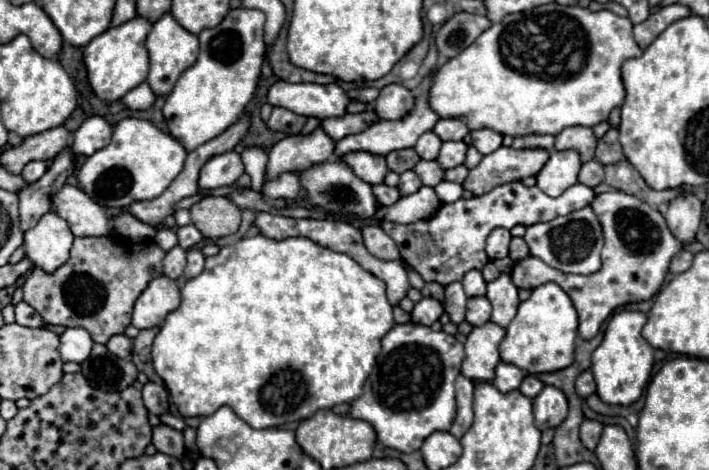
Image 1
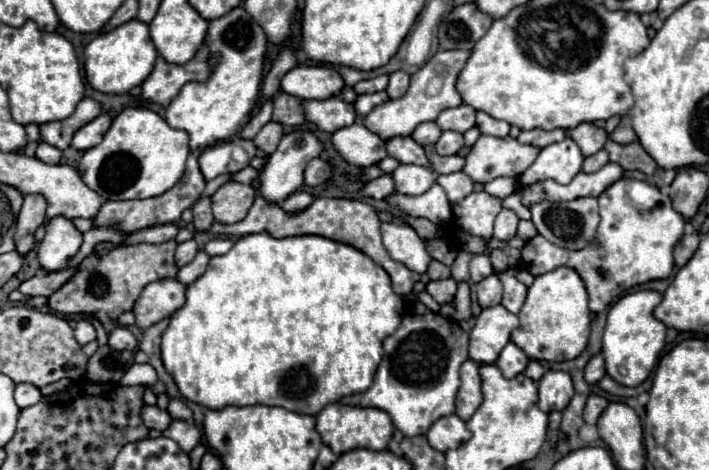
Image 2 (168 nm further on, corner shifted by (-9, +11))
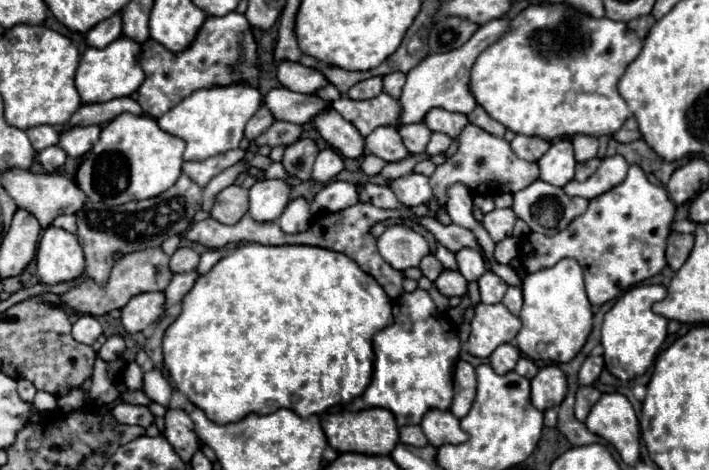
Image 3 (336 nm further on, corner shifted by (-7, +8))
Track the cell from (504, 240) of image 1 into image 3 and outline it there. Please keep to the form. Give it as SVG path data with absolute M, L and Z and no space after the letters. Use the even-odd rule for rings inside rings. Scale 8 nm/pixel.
M494 209L492 213L484 215L482 225L490 233L490 237L498 243L498 241L506 239L508 235L512 235L514 221L516 221L516 215L512 209Z

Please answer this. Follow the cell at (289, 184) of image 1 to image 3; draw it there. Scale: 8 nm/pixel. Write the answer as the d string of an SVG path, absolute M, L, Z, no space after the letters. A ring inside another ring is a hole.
M324 149L318 153L314 169L312 169L312 181L318 183L328 183L330 179L334 179L340 171L344 169L342 157L334 151L334 149Z

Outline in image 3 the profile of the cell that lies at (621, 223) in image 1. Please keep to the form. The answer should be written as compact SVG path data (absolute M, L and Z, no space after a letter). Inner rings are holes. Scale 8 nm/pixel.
M636 165L628 169L628 177L614 189L590 201L588 211L576 217L564 231L546 237L530 233L520 243L518 261L526 273L554 267L560 259L570 257L584 269L586 293L592 305L604 305L616 299L632 285L658 275L668 263L664 257L666 241L672 231L676 205L660 185L652 185L644 171Z

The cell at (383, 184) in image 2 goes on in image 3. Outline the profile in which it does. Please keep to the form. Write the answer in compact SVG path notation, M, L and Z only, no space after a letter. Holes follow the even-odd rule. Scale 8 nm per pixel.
M334 181L334 183L326 185L316 195L316 199L310 205L310 211L312 211L312 215L320 213L320 209L328 211L328 213L336 213L336 211L342 211L350 205L356 205L358 201L360 199L358 199L358 187L356 185L344 183L344 181Z

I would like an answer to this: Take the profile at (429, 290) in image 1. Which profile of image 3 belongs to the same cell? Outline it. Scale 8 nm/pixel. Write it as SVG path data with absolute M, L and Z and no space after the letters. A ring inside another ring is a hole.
M430 253L430 255L426 255L426 257L422 259L422 263L420 263L420 271L422 271L424 277L428 277L430 281L434 281L434 279L444 271L444 267L442 267L442 263Z

